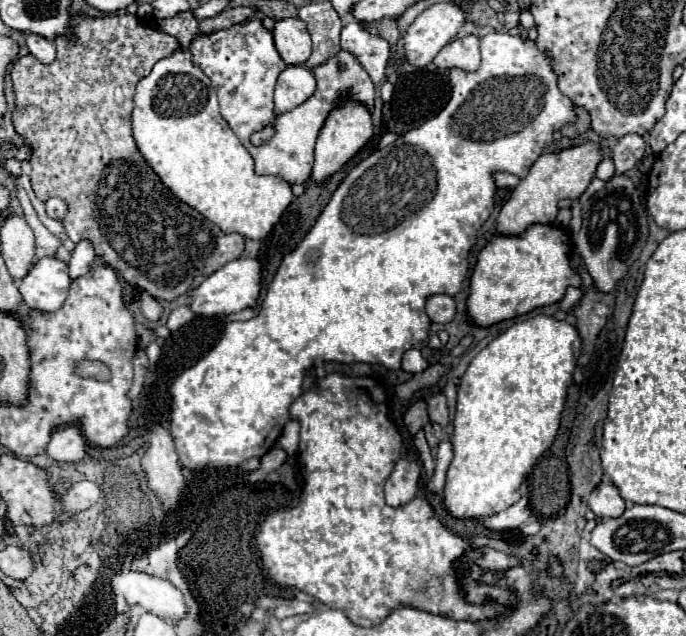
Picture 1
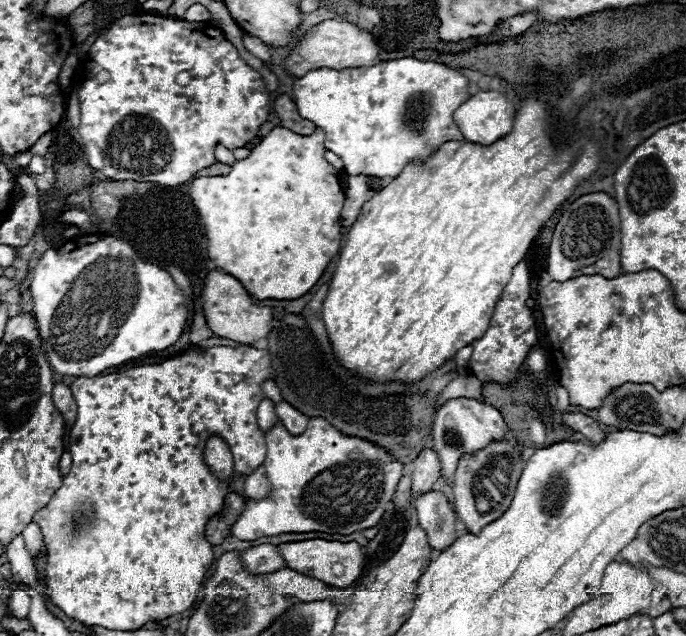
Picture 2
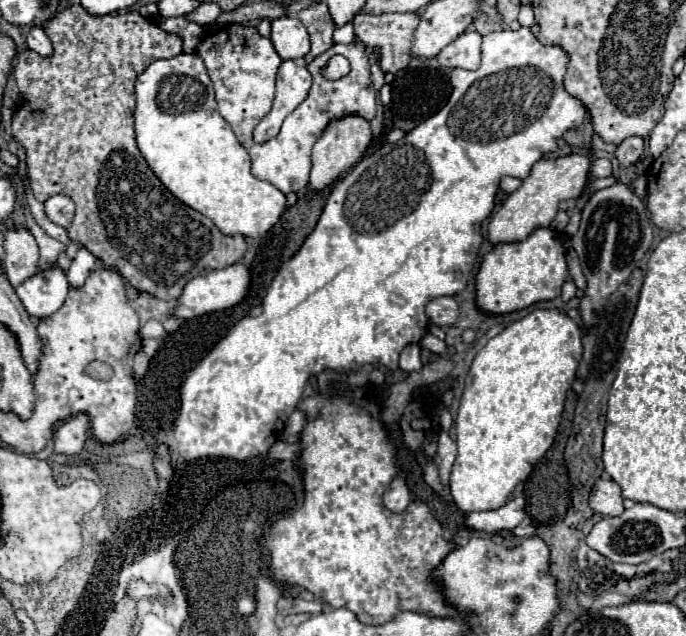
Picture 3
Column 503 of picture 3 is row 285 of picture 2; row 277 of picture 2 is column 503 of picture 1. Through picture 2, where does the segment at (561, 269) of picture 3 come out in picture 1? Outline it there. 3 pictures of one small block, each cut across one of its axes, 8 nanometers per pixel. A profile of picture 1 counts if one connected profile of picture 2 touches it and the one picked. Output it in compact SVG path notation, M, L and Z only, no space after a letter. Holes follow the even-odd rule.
M532 224L516 236L492 234L480 250L470 276L470 294L466 300L468 320L474 326L488 328L560 302L570 286L580 288L582 284L578 270L570 264L570 252L572 244L568 232L552 224Z

